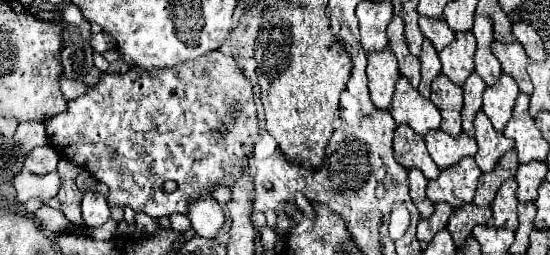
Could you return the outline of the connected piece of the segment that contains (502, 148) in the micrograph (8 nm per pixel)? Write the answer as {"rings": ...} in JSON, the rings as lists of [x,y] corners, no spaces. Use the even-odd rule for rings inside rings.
{"rings":[[[479,112],[473,124],[475,124],[475,142],[479,146],[479,152],[475,154],[475,162],[483,172],[491,172],[499,162],[499,158],[513,148],[513,142],[493,130],[485,112]]]}

